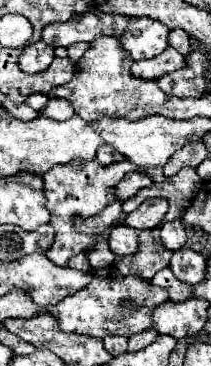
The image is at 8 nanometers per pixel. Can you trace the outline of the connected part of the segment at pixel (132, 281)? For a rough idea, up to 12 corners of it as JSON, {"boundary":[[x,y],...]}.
{"boundary":[[109,266],[55,306],[61,330],[129,338],[165,288]]}

